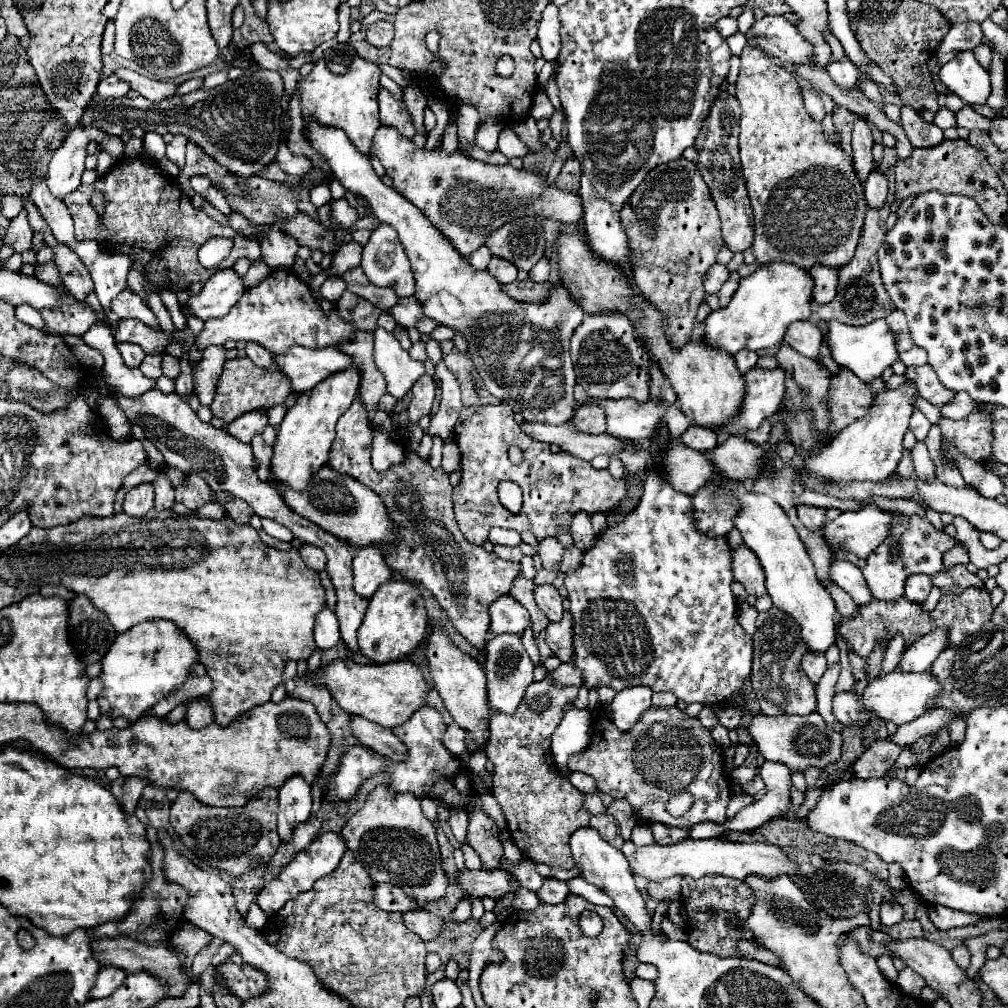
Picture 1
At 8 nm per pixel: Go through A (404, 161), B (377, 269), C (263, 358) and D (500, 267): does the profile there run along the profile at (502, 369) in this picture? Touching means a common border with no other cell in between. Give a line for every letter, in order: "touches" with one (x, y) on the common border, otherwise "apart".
A: touches (430, 221)
B: touches (404, 252)
C: apart
D: touches (493, 276)

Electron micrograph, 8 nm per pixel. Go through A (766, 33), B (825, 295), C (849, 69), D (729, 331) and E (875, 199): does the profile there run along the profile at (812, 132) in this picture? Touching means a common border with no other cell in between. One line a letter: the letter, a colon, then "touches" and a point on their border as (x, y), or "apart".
A: touches (758, 48)
B: touches (822, 265)
C: apart
D: touches (785, 262)
E: touches (864, 195)

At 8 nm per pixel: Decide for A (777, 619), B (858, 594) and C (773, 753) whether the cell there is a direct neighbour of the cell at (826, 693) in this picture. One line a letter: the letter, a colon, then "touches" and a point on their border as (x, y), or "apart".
A: touches (816, 697)
B: apart
C: touches (825, 721)

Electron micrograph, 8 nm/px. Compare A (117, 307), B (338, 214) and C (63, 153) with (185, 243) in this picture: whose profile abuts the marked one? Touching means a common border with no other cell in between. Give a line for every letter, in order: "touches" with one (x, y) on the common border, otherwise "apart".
A: touches (135, 293)
B: apart
C: touches (72, 191)

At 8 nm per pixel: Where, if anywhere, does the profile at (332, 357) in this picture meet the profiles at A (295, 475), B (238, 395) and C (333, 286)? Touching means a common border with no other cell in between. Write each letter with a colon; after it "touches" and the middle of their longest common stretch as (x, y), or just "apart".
A: touches (325, 379)
B: touches (287, 377)
C: apart

